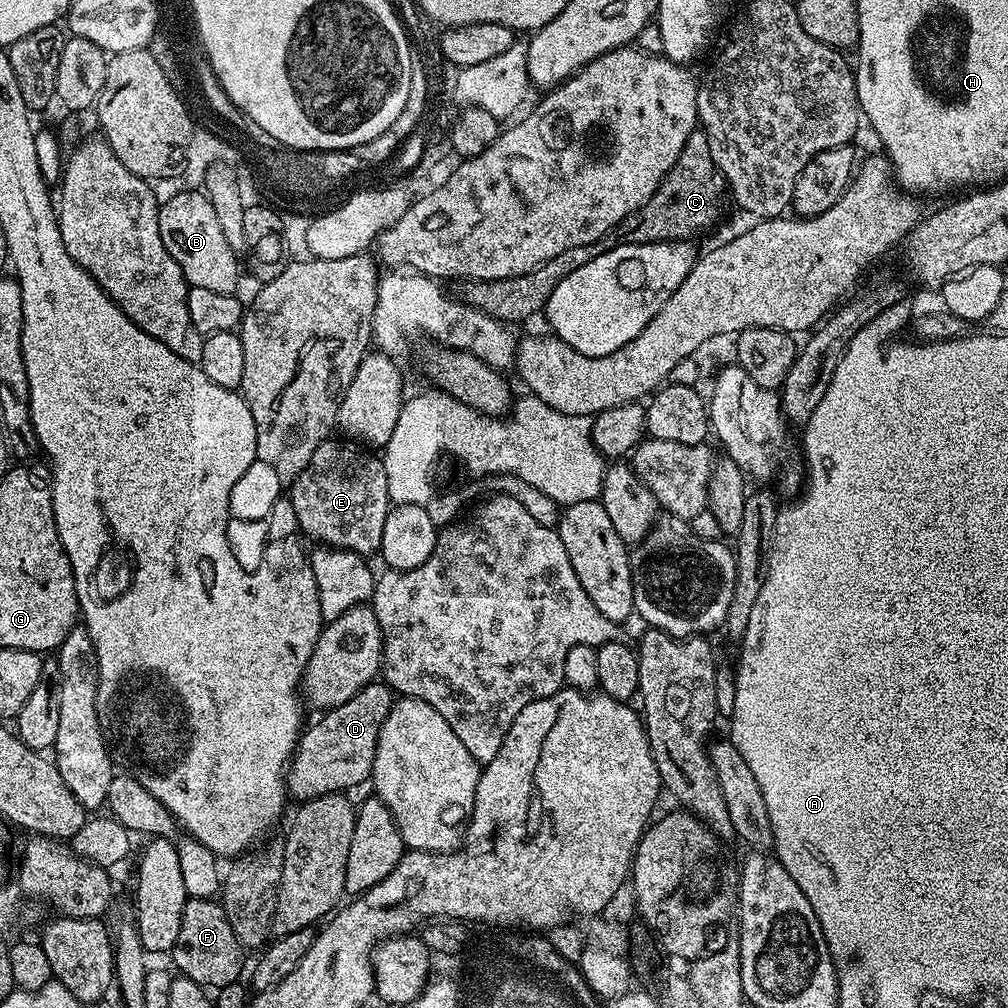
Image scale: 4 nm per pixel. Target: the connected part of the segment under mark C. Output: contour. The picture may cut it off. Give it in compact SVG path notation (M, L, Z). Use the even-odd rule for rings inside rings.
M702 130L694 131L690 138L686 138L686 146L682 146L682 154L678 154L678 162L666 174L666 178L658 186L655 194L639 208L632 212L622 223L618 225L619 243L622 244L657 244L667 240L691 241L692 236L712 228L724 216L724 207L730 204L730 193L724 176L714 166L714 158L710 158L710 146L708 135Z

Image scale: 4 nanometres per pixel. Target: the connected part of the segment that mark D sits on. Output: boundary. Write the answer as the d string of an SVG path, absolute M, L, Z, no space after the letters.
M373 682L366 685L350 702L329 708L317 724L309 723L303 729L300 743L292 754L286 769L286 792L296 802L313 800L331 792L347 793L347 788L367 785L372 778L374 754L378 746L378 734L386 714L390 714L394 693L387 684Z

